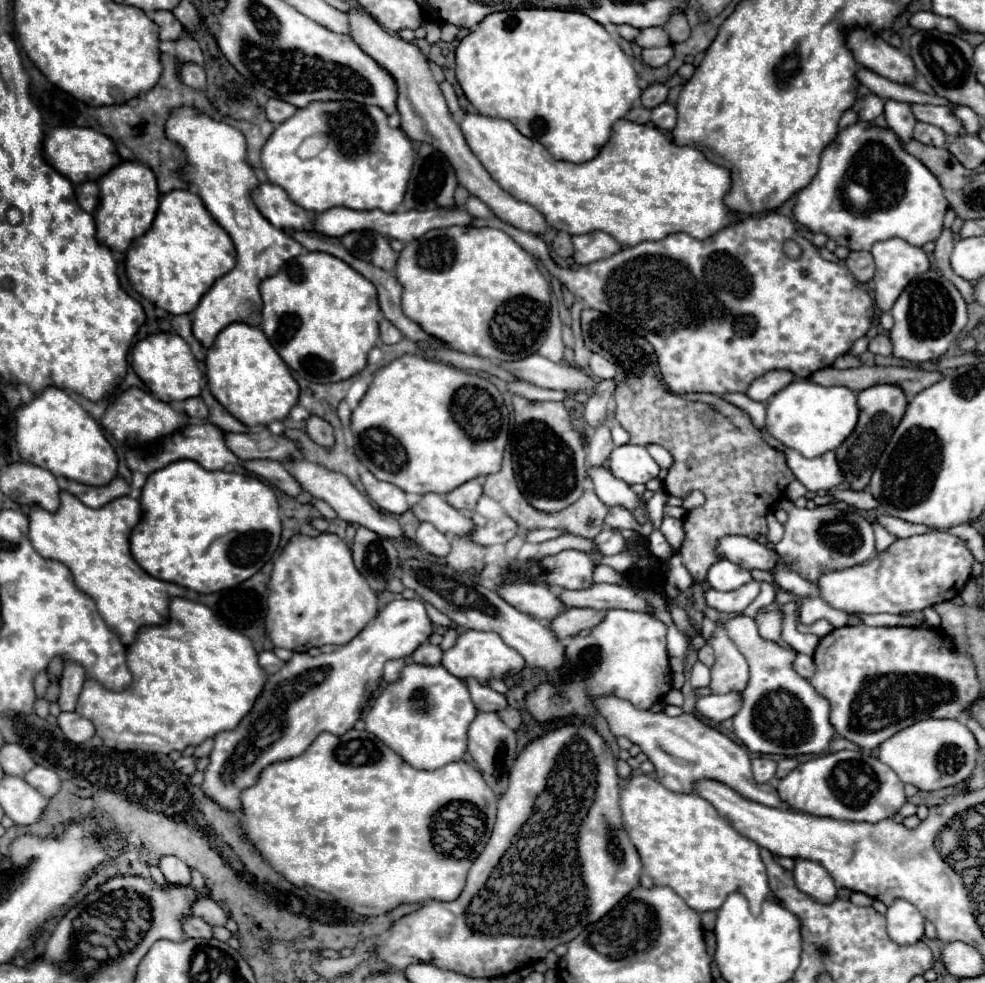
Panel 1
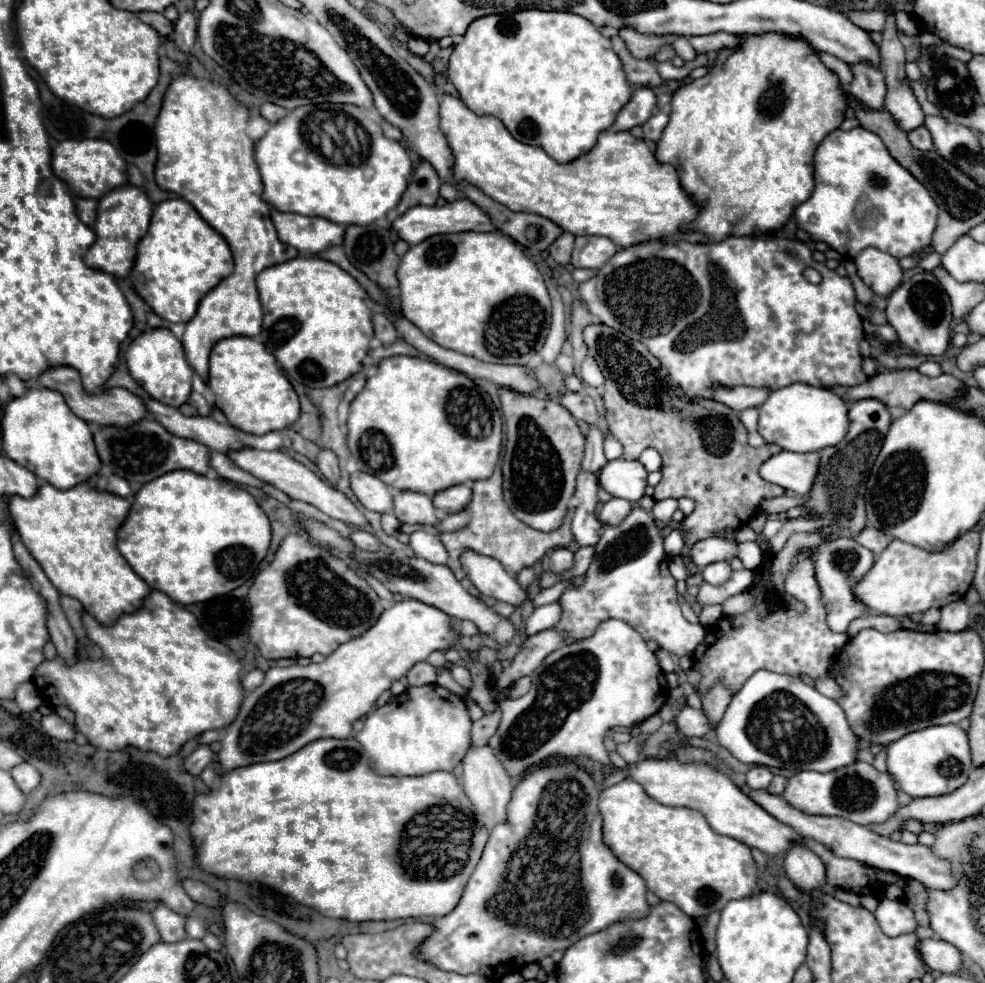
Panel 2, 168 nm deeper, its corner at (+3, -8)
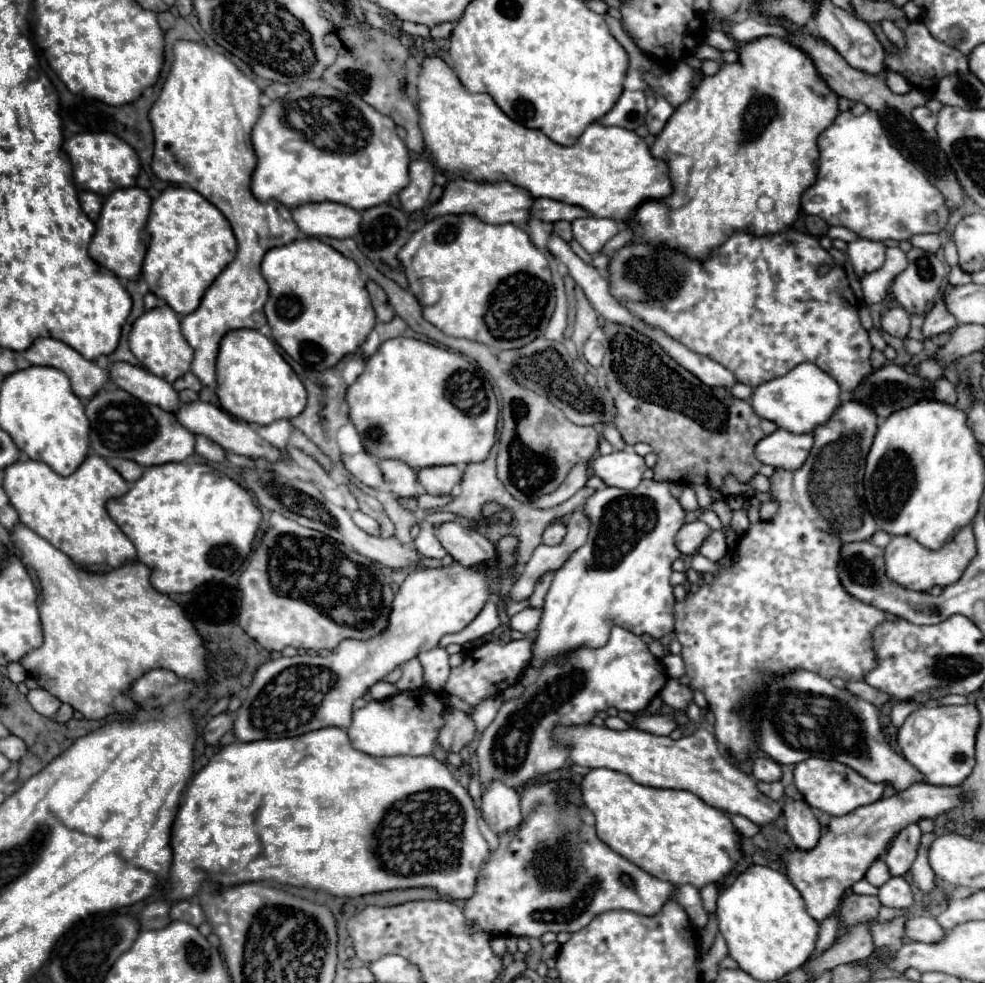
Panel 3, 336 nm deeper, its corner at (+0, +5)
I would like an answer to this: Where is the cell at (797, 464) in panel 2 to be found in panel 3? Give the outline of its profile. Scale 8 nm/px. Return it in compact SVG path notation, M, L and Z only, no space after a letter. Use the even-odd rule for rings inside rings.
M777 429L769 437L761 439L755 447L755 457L775 469L797 471L813 447L813 435L795 435L785 429Z

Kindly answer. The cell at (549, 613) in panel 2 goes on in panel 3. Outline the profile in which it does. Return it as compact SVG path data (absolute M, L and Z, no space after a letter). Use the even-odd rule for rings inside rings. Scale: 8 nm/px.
M527 607L523 611L519 611L517 615L511 617L509 625L521 633L531 633L539 627L539 621L541 621L541 611L543 609L535 609L535 607Z

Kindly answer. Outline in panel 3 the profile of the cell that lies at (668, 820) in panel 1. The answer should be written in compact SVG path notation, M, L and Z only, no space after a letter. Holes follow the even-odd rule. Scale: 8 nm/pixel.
M591 769L591 773L583 777L581 789L587 809L591 809L597 817L599 839L607 843L615 853L623 855L625 859L661 881L669 881L673 885L689 883L701 891L709 883L721 883L743 859L741 835L731 823L729 815L715 807L709 807L705 801L697 799L697 795L689 791L641 787L639 783L633 783L629 775L611 769Z

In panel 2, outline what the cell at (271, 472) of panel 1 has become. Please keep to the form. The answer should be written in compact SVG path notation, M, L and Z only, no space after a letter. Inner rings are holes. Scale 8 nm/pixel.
M216 450L210 452L210 468L216 470L222 478L226 478L230 482L236 482L236 484L246 484L246 486L262 486L264 484L262 480L258 480L252 474L238 468L226 454L216 452Z

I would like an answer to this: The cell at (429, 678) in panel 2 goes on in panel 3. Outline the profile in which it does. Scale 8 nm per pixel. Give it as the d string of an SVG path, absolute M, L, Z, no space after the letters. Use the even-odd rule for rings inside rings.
M415 657L403 665L403 677L397 681L397 691L413 691L419 687L423 687L423 665Z

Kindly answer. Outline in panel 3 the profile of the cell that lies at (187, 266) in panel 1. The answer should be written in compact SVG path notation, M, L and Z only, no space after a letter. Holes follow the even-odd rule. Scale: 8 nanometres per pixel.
M167 187L153 201L151 215L147 221L147 233L149 233L151 241L147 247L145 261L143 261L141 277L147 281L151 293L155 293L169 307L173 307L175 313L181 313L181 315L193 313L199 307L201 297L207 291L207 287L237 255L237 241L235 241L229 221L203 195L199 195L197 191L187 189L187 187Z

